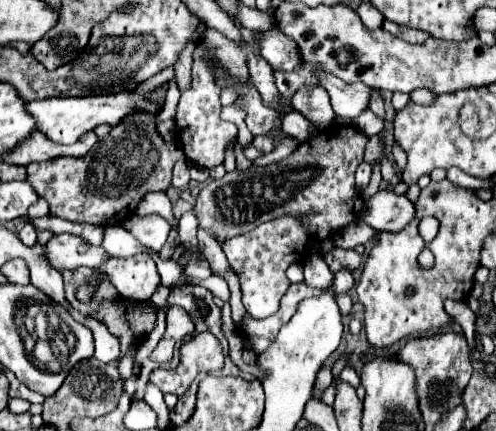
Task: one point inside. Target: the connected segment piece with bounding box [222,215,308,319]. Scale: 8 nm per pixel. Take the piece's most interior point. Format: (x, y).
(261, 257)

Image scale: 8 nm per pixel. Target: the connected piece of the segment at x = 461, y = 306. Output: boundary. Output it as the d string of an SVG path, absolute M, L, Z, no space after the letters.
M446 299L444 307L446 307L446 311L448 311L450 315L454 315L456 323L462 325L464 335L466 335L466 339L468 339L470 353L472 353L472 351L476 349L476 339L474 339L474 333L476 333L476 317L474 317L474 313L470 311L470 307L468 307L464 301L462 301L462 303L454 303L454 301L448 301L448 299Z

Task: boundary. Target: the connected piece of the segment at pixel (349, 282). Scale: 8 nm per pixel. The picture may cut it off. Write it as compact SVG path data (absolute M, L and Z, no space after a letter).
M338 271L338 273L334 275L334 285L332 285L332 289L334 289L336 293L346 293L346 291L350 291L352 285L354 285L354 277L352 277L350 271Z

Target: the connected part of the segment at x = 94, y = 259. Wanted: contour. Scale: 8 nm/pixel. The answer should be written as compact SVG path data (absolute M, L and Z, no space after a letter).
M70 233L52 235L52 239L44 245L44 255L56 271L66 271L66 269L74 271L78 267L98 267L102 265L104 259L108 259L108 253L100 245L92 247L84 243L80 237Z

